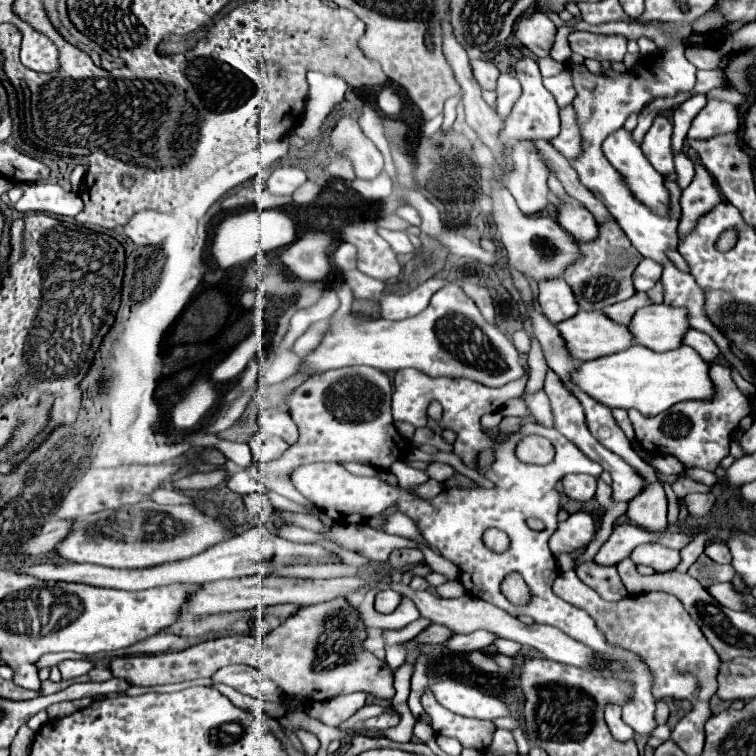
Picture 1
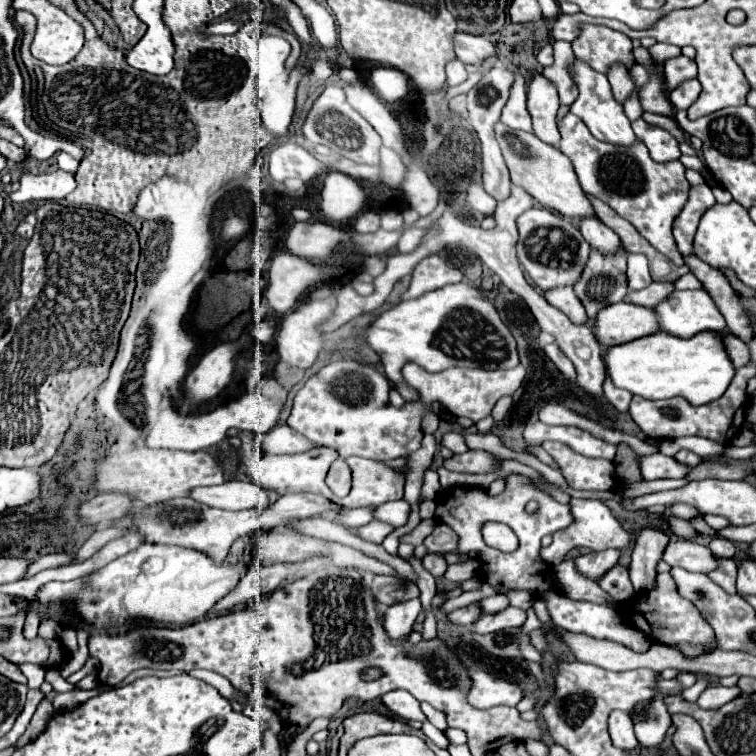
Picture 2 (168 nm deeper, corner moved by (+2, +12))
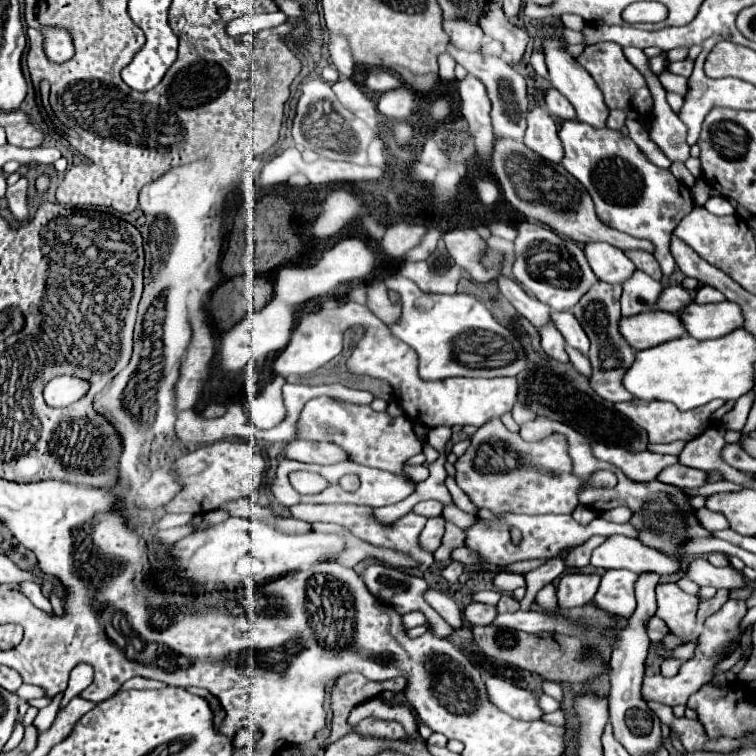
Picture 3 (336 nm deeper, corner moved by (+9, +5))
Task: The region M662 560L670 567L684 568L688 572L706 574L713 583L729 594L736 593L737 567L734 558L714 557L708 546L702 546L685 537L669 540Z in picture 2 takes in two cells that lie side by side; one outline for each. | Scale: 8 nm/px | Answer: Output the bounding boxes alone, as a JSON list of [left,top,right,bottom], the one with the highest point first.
[[662,537,718,574],[706,557,738,595]]

